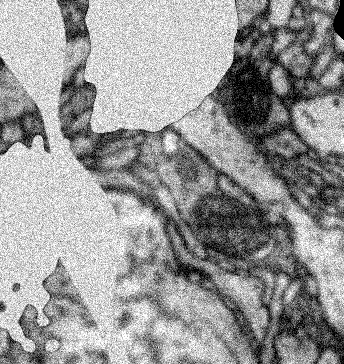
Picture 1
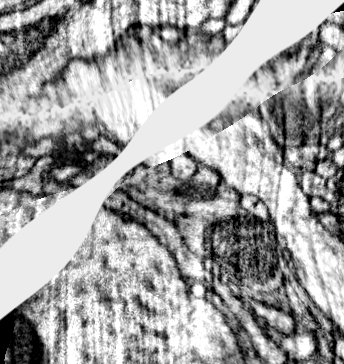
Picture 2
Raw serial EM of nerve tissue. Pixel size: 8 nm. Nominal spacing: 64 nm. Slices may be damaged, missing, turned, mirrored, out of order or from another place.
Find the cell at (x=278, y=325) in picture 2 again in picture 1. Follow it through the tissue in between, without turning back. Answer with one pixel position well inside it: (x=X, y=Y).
(x=266, y=276)

